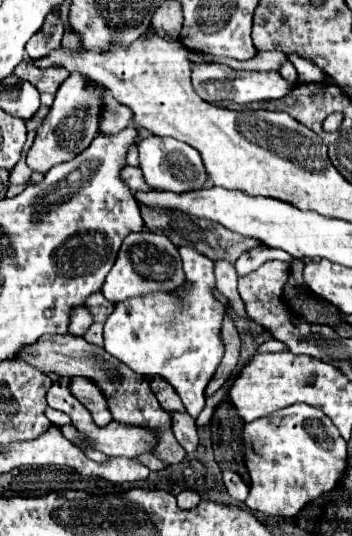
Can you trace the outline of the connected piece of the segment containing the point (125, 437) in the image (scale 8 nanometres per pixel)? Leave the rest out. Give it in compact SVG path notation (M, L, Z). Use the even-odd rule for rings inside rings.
M60 377L56 383L52 383L52 387L48 389L48 401L50 401L50 407L62 409L66 415L72 417L72 425L86 439L86 441L78 441L78 449L82 449L82 451L86 451L86 447L90 447L90 449L96 449L96 451L106 453L110 457L118 457L118 455L122 455L122 457L138 457L138 455L150 451L156 445L156 435L150 429L144 429L144 427L122 425L118 421L110 421L106 427L98 427L92 421L90 411L70 393L70 389L68 389L68 377ZM62 393L64 393L66 399L62 399Z

